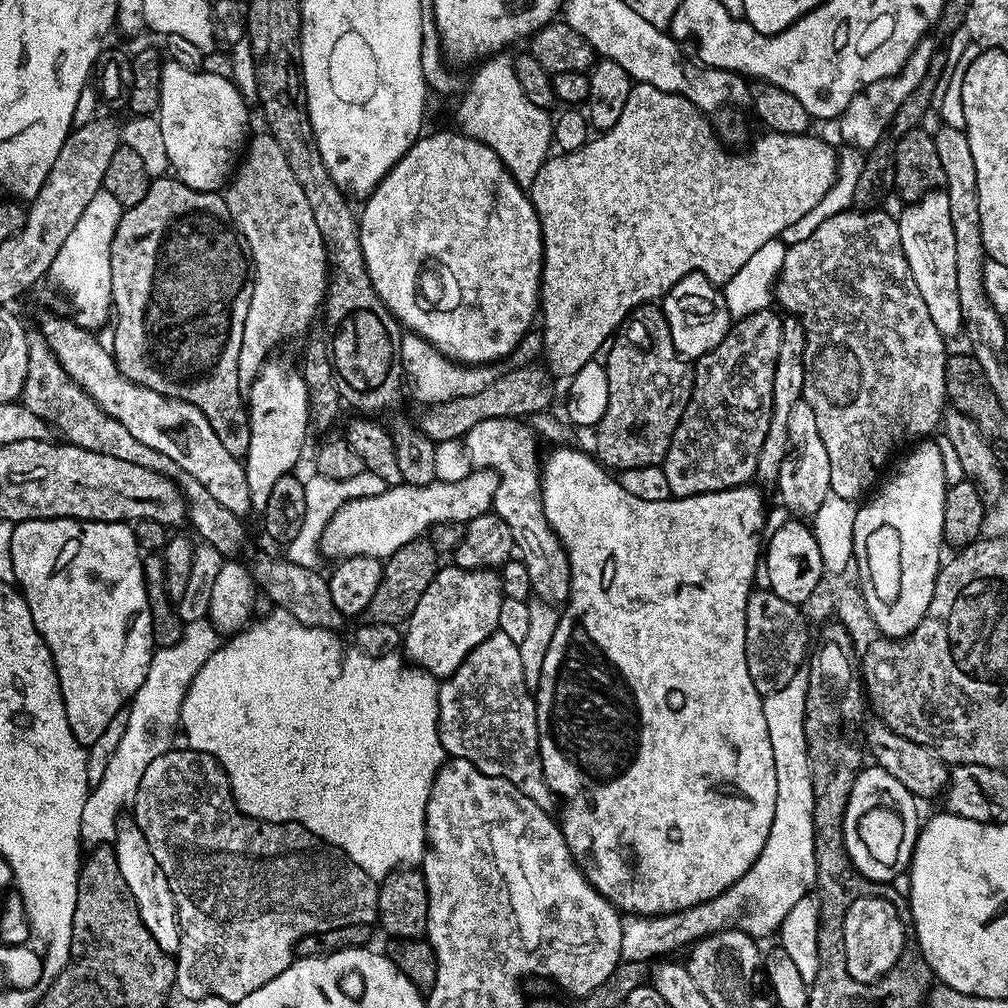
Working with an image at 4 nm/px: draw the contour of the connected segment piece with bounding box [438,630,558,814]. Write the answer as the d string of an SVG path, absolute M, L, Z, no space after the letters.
M497 630L490 638L486 638L486 642L474 646L474 650L470 650L470 654L462 662L462 666L458 666L458 670L454 670L452 676L443 677L439 685L438 730L445 753L457 760L470 762L482 774L508 780L514 786L518 786L518 790L522 790L522 794L526 794L526 798L530 798L534 806L549 814L555 813L558 800L553 796L546 782L546 774L542 770L536 698L522 674L520 645L510 642L506 634Z

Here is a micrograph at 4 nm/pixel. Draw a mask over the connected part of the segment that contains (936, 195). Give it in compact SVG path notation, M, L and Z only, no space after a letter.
M937 190L927 192L920 200L913 200L907 205L904 213L899 213L900 241L906 254L906 262L910 266L910 274L914 274L914 282L918 282L918 294L922 294L922 302L926 302L926 310L930 310L930 319L934 326L946 338L956 336L965 327L962 310L958 302L958 278L956 277L956 259L954 258L954 226L950 222L950 198L947 192Z

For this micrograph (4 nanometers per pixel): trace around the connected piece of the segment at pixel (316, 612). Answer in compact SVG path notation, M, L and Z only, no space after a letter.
M260 556L256 561L251 561L252 576L256 580L256 587L261 593L264 592L273 601L275 607L286 610L298 618L306 628L327 628L329 630L340 630L346 624L346 618L334 606L330 594L327 575L316 568L298 566L293 560L276 556Z

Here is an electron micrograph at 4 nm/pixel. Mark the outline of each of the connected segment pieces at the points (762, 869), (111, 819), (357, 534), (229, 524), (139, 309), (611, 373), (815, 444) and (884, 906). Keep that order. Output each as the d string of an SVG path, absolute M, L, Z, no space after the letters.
M801 670L794 674L794 678L785 680L781 688L769 691L763 697L766 730L770 730L770 750L774 750L774 778L778 778L778 798L774 802L774 822L770 822L766 846L762 846L762 854L758 854L754 866L750 866L750 870L746 870L746 874L734 882L734 886L714 899L707 900L705 904L695 904L665 916L621 915L621 961L642 963L668 958L671 952L684 947L687 949L713 932L733 928L753 938L775 937L790 910L815 889L814 790L812 771L808 765L808 739L804 729L807 685L808 673Z
M205 618L184 624L182 638L178 638L174 646L156 648L153 651L146 678L127 705L129 721L126 732L119 740L114 755L110 757L105 772L102 773L102 782L90 789L86 806L82 806L80 842L85 849L91 850L99 844L112 844L115 841L116 829L122 819L120 811L135 801L138 782L142 782L146 766L150 766L154 758L170 751L173 741L171 742L172 736L168 732L177 731L186 690L194 674L202 670L206 658L217 652L221 643L221 633L217 632L211 620Z
M476 468L469 471L465 480L458 482L442 482L436 480L426 486L410 486L403 482L385 487L382 494L370 498L358 498L346 502L330 518L320 539L320 551L332 562L346 560L351 556L369 556L378 561L385 561L399 548L406 546L406 542L414 542L425 535L424 532L431 524L460 524L467 525L468 521L478 518L492 508L494 494L500 485L500 477L491 468Z
M32 338L28 342L28 373L24 383L22 403L39 420L44 421L55 431L57 428L64 435L61 437L69 444L77 444L98 454L110 454L110 458L122 458L122 462L134 462L134 466L146 466L146 470L154 470L164 476L173 477L183 489L186 516L190 524L192 520L193 526L196 527L197 534L201 536L199 539L205 544L214 546L214 550L218 550L221 557L232 558L237 555L240 539L244 536L245 521L230 510L226 510L222 502L215 500L210 490L206 490L206 486L198 482L198 478L180 471L173 460L166 458L166 454L158 454L158 450L150 450L150 446L142 446L142 442L138 442L134 434L126 430L126 426L122 426L120 422L110 418L110 414L103 412L98 402L94 402L94 398L90 398L90 394L86 394L86 390L78 387L66 374L66 370L62 370L56 355L49 350L43 338Z
M171 175L153 179L146 190L146 198L142 198L142 202L138 202L138 206L123 209L118 222L118 230L114 234L114 242L110 246L110 278L112 279L114 324L116 320L116 329L112 332L110 351L112 357L116 359L118 370L127 380L134 380L144 384L147 388L155 388L157 390L192 388L195 384L200 384L207 378L208 371L215 364L221 364L222 367L228 368L228 408L224 408L220 412L218 431L222 438L222 446L226 446L226 450L230 450L230 454L234 454L237 458L243 458L247 456L248 447L250 446L250 422L248 421L246 400L242 395L242 382L238 378L238 354L242 350L242 334L246 326L246 310L250 310L253 277L250 275L250 257L241 237L233 231L233 228L230 210L219 191L199 192L190 186L186 186Z
M655 303L641 304L639 308L632 309L628 319L616 329L612 340L613 348L608 363L604 365L609 379L609 405L600 423L594 428L595 455L609 470L663 465L674 430L686 410L688 399L692 397L693 365L676 351L664 309Z
M806 403L794 405L790 410L790 418L788 419L788 453L786 458L780 464L780 476L776 479L775 487L780 488L780 496L784 499L784 504L788 508L793 508L793 513L803 514L805 517L811 518L818 510L818 506L822 506L822 502L831 493L830 486L830 458L826 454L826 446L822 443L822 434L818 434L818 422L814 418L814 410L810 410L810 406Z
M873 896L855 899L843 922L843 950L849 976L861 986L883 979L905 953L906 936L907 929L902 926L897 910L886 899Z

